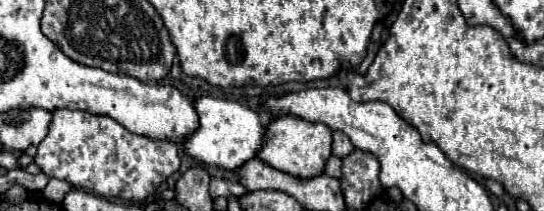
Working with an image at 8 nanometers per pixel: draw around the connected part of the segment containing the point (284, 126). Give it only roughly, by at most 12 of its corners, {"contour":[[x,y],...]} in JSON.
{"contour":[[293,114],[265,126],[257,158],[299,178],[323,174],[331,130]]}

